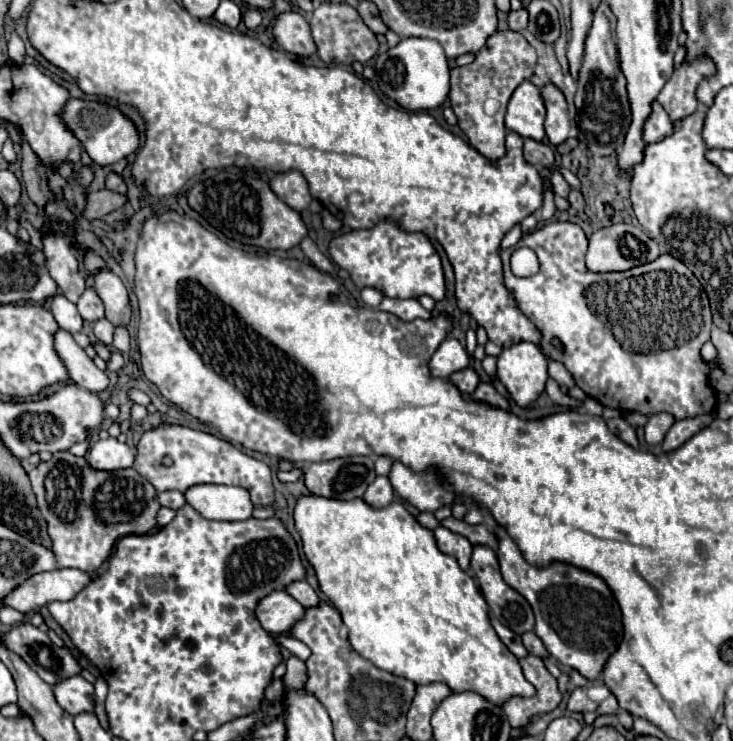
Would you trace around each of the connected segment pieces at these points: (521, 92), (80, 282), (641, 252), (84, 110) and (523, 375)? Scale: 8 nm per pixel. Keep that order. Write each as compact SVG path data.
M522 82L510 102L506 112L506 128L520 134L522 138L532 138L536 142L544 140L544 114L546 108L538 96L538 88L532 82Z
M48 234L44 238L44 254L48 258L48 270L54 282L60 286L62 294L70 302L78 302L82 292L86 290L84 278L78 270L78 258L72 244L64 236Z
M612 224L600 228L590 236L590 246L586 254L586 266L592 272L622 272L640 264L648 264L660 256L658 244L640 228L632 224Z
M68 100L60 112L60 120L64 126L80 140L88 156L98 166L110 166L138 150L138 134L134 124L116 108L110 108L102 102L86 102L86 100Z
M532 342L514 344L498 356L498 378L510 398L526 408L544 392L548 380L546 358Z

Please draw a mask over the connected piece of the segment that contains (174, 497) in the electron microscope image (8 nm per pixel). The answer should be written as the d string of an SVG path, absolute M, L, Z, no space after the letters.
M166 490L166 492L160 492L158 494L158 502L166 508L172 508L172 510L178 510L186 504L186 498L182 492L178 490Z

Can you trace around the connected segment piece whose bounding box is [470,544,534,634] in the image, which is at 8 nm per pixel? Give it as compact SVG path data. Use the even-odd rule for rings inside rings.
M484 544L474 546L474 550L472 550L472 560L470 560L470 572L476 576L476 580L478 580L478 584L480 584L480 590L482 590L482 594L484 594L484 600L486 600L486 604L490 606L490 612L494 614L494 618L496 618L500 624L504 624L506 628L510 628L510 630L516 632L516 634L524 634L524 632L528 632L528 630L534 628L534 614L532 614L530 604L526 602L524 596L520 596L514 588L510 588L510 586L502 580L498 562L496 562L496 552L494 552L490 546L484 546Z

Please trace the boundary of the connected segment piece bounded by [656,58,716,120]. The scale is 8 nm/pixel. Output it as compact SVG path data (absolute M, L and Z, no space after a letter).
M698 58L694 64L684 62L682 68L674 70L672 78L664 84L658 94L658 102L664 106L672 120L680 120L698 108L694 90L702 78L714 76L716 68L710 58Z

